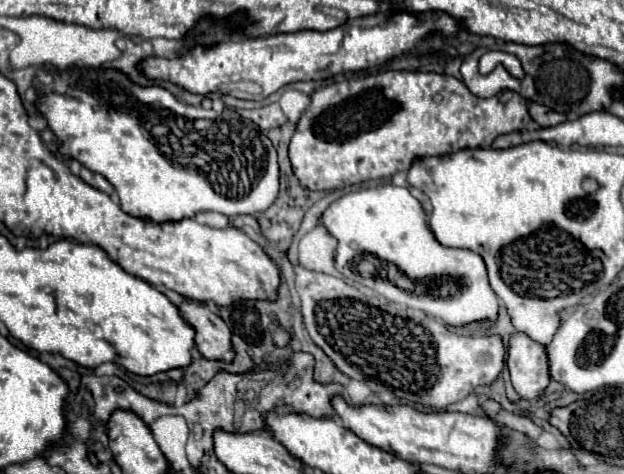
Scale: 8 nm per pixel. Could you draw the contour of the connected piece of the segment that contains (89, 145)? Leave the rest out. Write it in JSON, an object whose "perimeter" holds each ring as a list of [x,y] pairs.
{"perimeter":[[[65,67],[53,71],[51,85],[35,85],[35,107],[53,131],[59,153],[79,159],[89,171],[101,173],[117,191],[121,209],[135,217],[145,217],[153,223],[181,221],[199,211],[217,211],[227,217],[255,215],[271,207],[279,193],[279,165],[277,151],[269,137],[259,127],[227,109],[217,113],[213,109],[193,107],[175,99],[159,85],[135,85],[125,73],[117,69],[97,67]]]}

